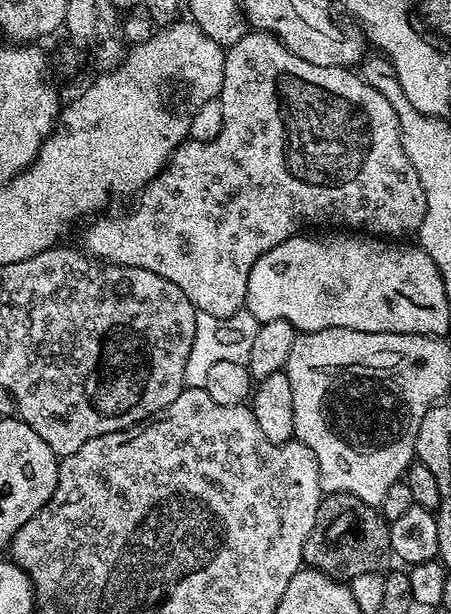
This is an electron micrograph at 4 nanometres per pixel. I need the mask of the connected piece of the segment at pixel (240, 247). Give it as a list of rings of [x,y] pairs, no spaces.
[[[248,31],[242,39],[227,46],[224,55],[224,78],[218,100],[222,103],[222,131],[212,141],[187,140],[172,153],[172,158],[160,174],[145,189],[140,190],[136,206],[121,217],[100,215],[91,222],[84,233],[83,248],[91,256],[109,265],[142,267],[170,279],[190,299],[197,310],[206,312],[217,319],[234,316],[245,308],[244,300],[248,290],[248,276],[254,263],[266,251],[278,247],[286,239],[297,236],[307,225],[328,225],[324,227],[343,227],[348,231],[363,231],[368,235],[379,235],[384,239],[400,239],[403,233],[415,234],[426,215],[428,194],[425,193],[418,171],[414,171],[412,160],[404,150],[402,123],[396,114],[392,97],[374,91],[360,78],[359,72],[339,65],[338,67],[318,67],[298,59],[281,41],[259,31]]]

